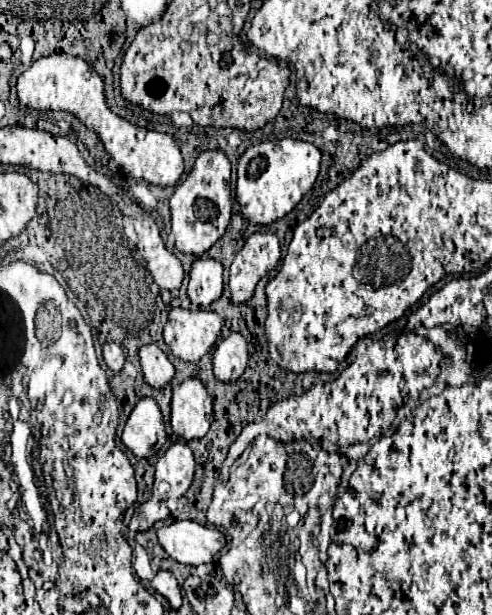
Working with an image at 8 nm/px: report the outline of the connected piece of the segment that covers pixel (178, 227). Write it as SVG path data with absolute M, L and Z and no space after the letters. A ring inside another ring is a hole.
M223 150L201 152L189 176L175 186L169 200L175 248L185 254L203 256L225 232L231 220L231 188L229 188L231 162Z

